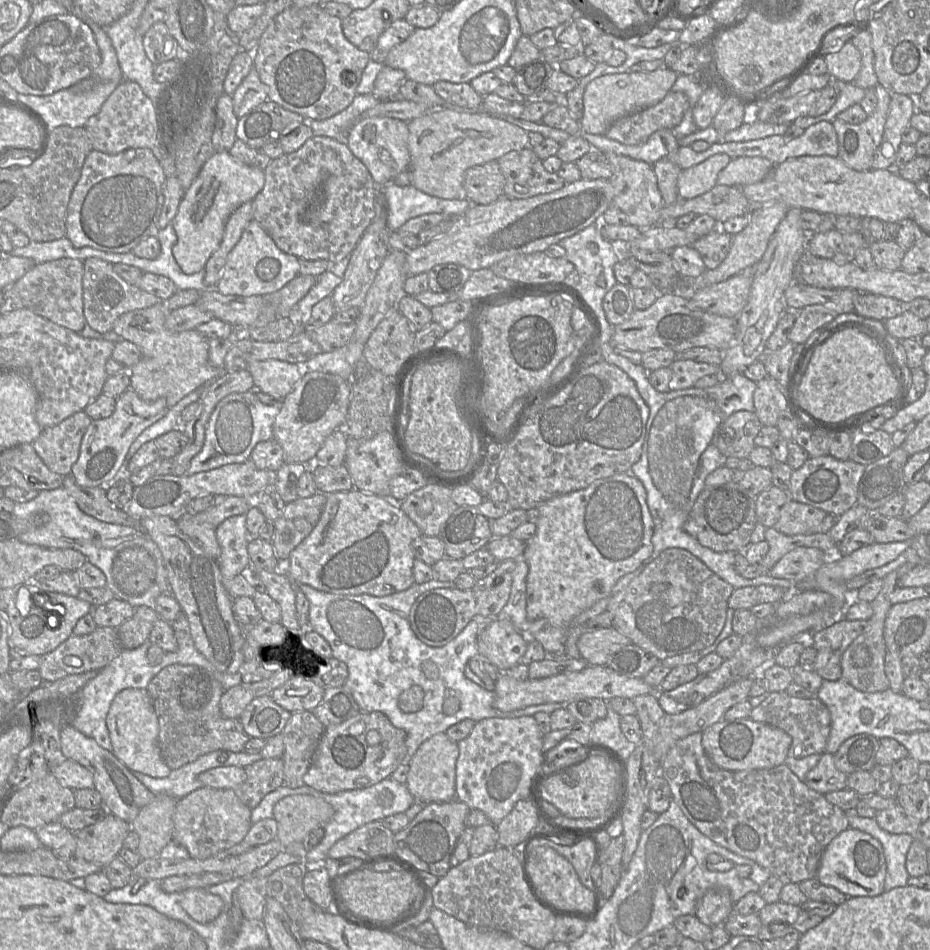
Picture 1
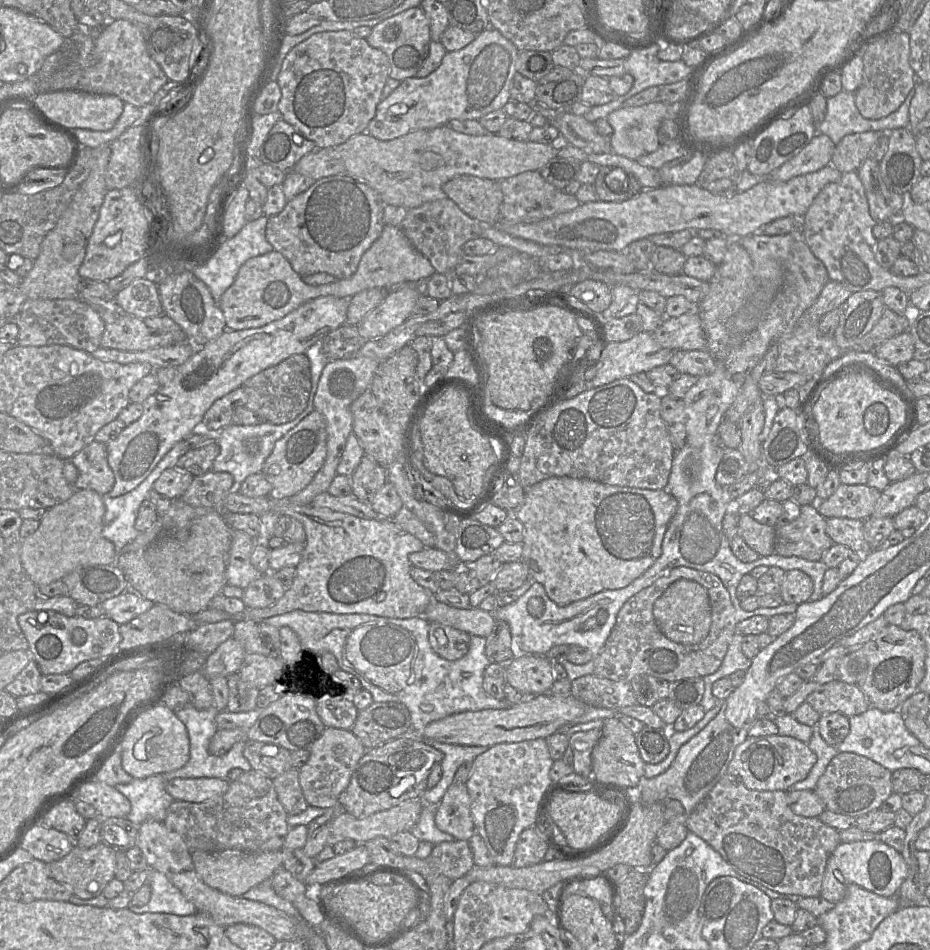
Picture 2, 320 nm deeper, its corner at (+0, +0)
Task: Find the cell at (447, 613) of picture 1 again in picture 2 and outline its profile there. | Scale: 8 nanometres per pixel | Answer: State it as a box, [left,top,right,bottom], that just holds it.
[429,622,470,661]

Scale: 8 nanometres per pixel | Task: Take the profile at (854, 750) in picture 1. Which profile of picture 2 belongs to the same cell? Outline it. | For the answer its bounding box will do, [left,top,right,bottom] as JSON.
[814,752,893,819]

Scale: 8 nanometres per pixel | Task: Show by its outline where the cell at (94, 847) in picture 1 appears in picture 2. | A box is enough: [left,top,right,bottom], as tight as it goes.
[47,842,116,898]

